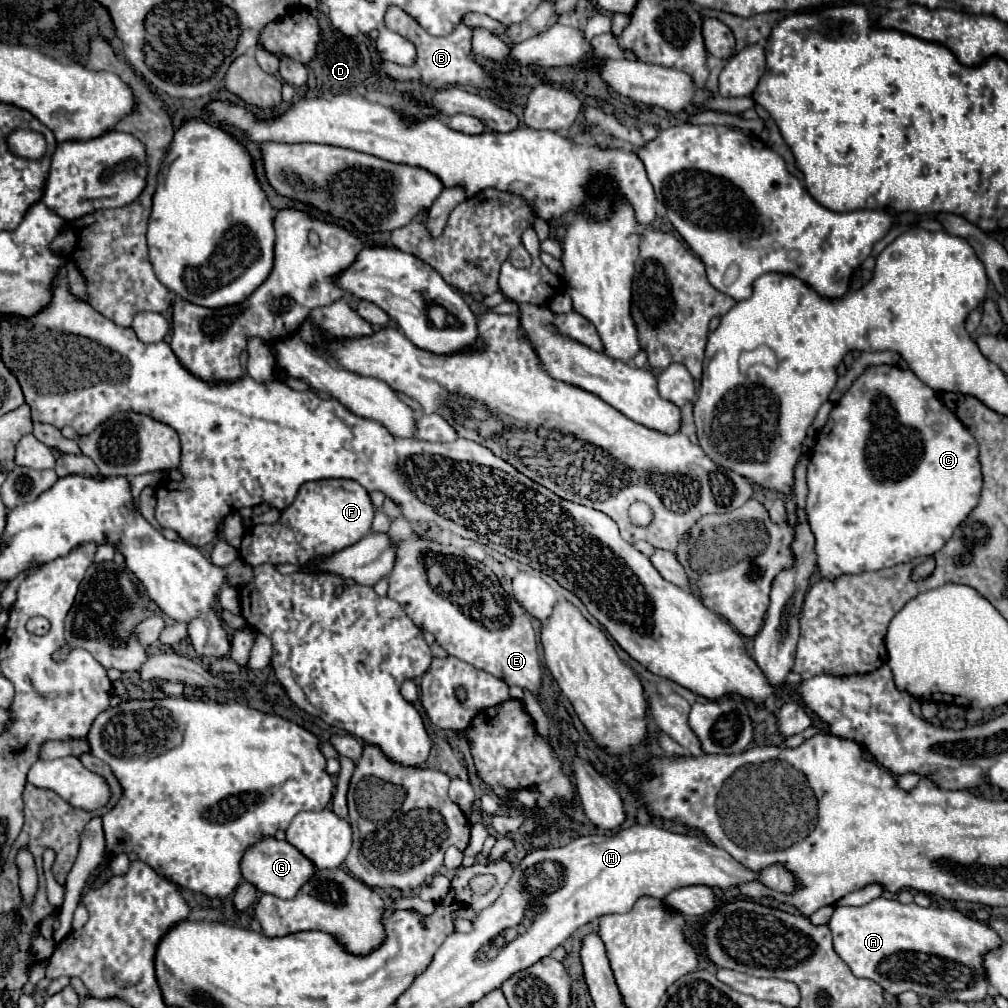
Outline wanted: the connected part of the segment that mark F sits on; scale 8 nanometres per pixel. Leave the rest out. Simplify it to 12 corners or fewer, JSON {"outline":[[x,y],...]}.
{"outline":[[352,479],[304,483],[244,563],[306,565],[366,537],[374,505]]}

